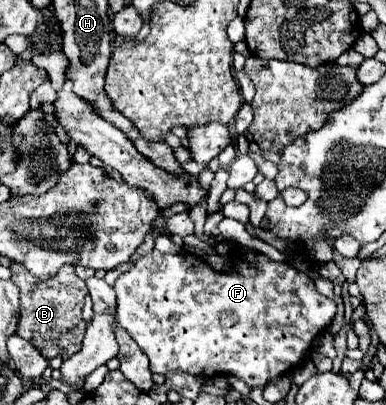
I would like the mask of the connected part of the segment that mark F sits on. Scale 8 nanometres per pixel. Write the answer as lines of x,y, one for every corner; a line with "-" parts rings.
239,248
233,252
233,266
227,274
215,272
195,254
161,254
151,250
123,272
115,282
117,324
139,344
151,362
151,372
167,374
181,370
197,376
231,374
249,386
265,386
277,376
299,366
311,350
317,334
325,330
337,312
337,304
315,290
313,280
287,262
273,262
269,256

